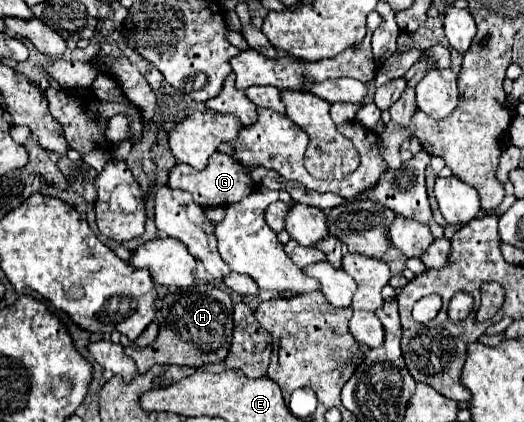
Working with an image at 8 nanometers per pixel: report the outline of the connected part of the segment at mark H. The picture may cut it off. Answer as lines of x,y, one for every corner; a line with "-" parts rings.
193,285
185,291
167,293
159,313
161,319
157,339
145,349
125,349
125,353
135,359
137,373
149,371
155,363
201,367
227,359
233,333
233,303
227,291
211,285

